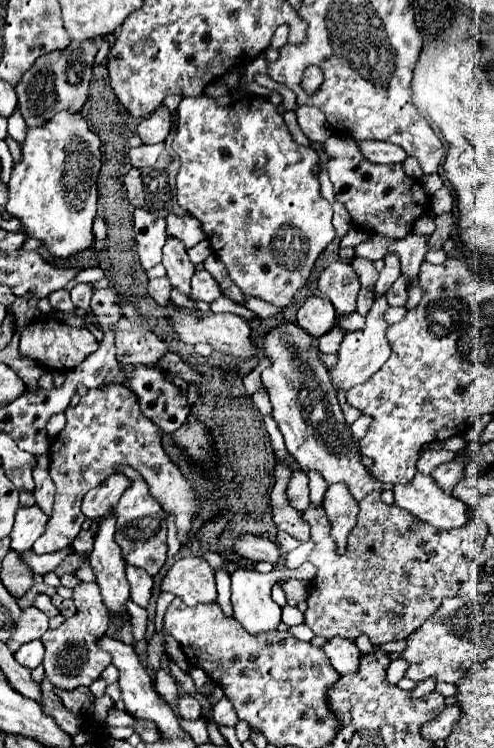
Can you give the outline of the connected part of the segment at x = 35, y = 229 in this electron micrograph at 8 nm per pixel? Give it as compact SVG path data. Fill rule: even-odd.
M64 109L52 121L36 129L26 129L26 139L20 143L22 159L14 163L10 177L8 213L22 221L28 237L42 239L48 251L66 259L76 251L94 245L92 221L96 215L96 177L100 171L102 141L90 129L82 113Z

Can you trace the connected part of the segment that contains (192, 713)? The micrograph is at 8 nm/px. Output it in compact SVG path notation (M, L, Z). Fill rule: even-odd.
M180 697L178 699L178 715L190 721L202 719L202 705L194 697Z

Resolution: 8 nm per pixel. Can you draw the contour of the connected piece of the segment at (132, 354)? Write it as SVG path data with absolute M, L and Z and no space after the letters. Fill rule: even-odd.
M126 317L116 325L116 345L118 361L132 365L152 365L170 353L166 341Z

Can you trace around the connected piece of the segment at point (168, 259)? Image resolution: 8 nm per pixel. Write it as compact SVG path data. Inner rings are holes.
M166 237L166 245L162 249L162 265L168 271L168 279L176 285L184 295L190 297L190 277L194 273L194 263L186 255L186 247L176 237Z

